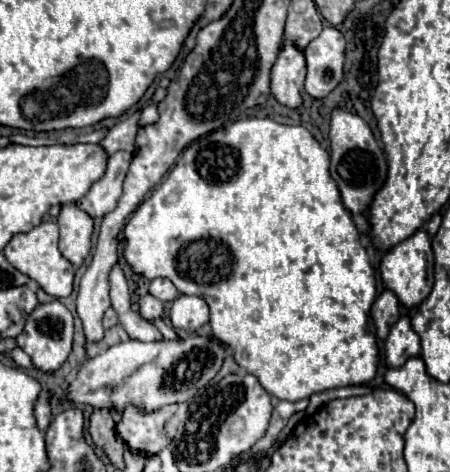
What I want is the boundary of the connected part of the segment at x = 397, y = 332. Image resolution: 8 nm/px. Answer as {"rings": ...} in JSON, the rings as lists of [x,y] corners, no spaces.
{"rings":[[[408,316],[400,318],[392,326],[384,344],[384,354],[386,354],[388,368],[400,368],[406,364],[408,358],[420,354],[420,338],[412,330]]]}

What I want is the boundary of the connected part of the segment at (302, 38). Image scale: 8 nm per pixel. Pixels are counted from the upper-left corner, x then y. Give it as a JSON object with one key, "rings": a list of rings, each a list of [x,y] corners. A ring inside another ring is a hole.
{"rings":[[[316,4],[290,6],[290,14],[284,30],[286,42],[300,48],[300,52],[304,52],[304,48],[310,44],[310,40],[314,40],[320,34],[320,30],[322,30],[322,18]]]}

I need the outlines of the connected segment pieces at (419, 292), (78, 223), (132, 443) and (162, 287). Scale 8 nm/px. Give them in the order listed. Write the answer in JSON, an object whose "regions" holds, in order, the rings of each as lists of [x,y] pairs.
{"regions":[[[[420,230],[384,254],[380,264],[380,274],[386,284],[386,290],[394,292],[402,306],[416,308],[426,300],[428,292],[432,290],[432,280],[434,280],[432,264],[434,264],[434,256],[430,248],[430,236],[426,230]]],[[[64,204],[58,214],[60,226],[60,252],[74,266],[80,266],[90,254],[90,240],[94,232],[94,220],[76,204]]],[[[130,404],[124,408],[122,420],[118,422],[118,436],[130,448],[138,448],[144,456],[158,454],[170,444],[170,436],[166,436],[164,426],[172,416],[176,416],[178,408],[180,404],[166,404],[156,412],[144,412]]],[[[156,278],[150,282],[150,294],[156,296],[162,302],[172,302],[174,298],[178,298],[178,290],[174,288],[174,284],[166,278]]]]}

